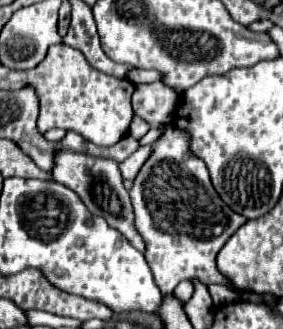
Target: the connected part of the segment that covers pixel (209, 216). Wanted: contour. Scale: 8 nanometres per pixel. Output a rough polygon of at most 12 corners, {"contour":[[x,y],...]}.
{"contour":[[166,125],[132,183],[162,293],[234,289],[216,255],[246,223]]}

